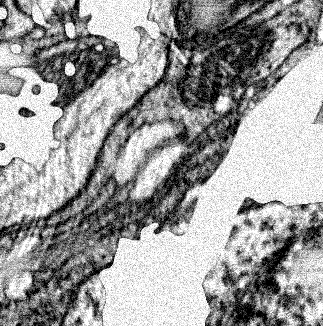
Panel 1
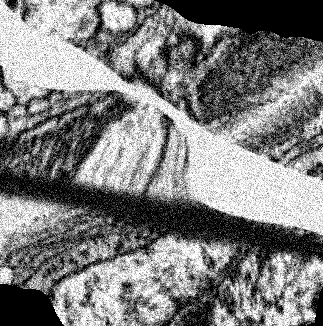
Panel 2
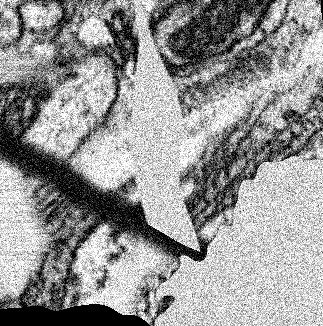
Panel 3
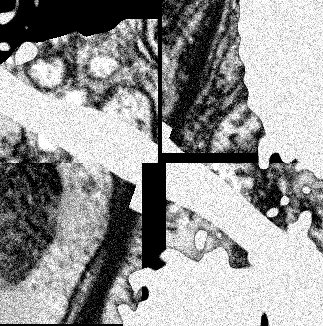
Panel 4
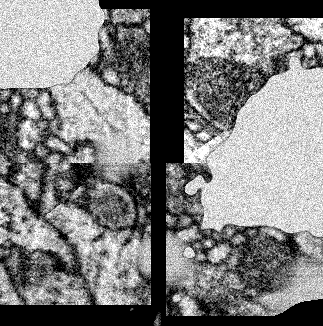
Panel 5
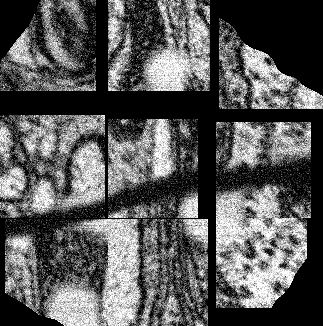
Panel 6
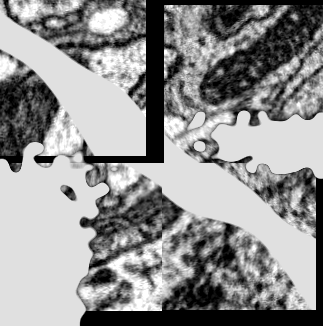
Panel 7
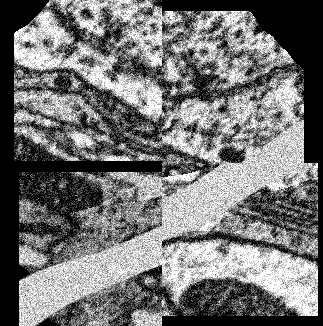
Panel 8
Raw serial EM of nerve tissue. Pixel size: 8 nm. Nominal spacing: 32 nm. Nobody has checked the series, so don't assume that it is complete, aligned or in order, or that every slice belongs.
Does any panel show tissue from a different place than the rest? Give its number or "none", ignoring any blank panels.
5

